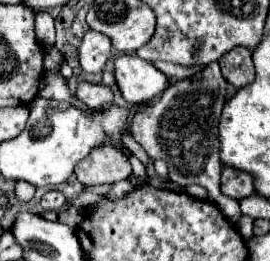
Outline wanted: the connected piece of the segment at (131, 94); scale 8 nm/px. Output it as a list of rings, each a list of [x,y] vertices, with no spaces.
[[[132,56],[114,58],[114,76],[118,90],[130,104],[144,104],[154,100],[168,88],[168,78],[154,64]]]

